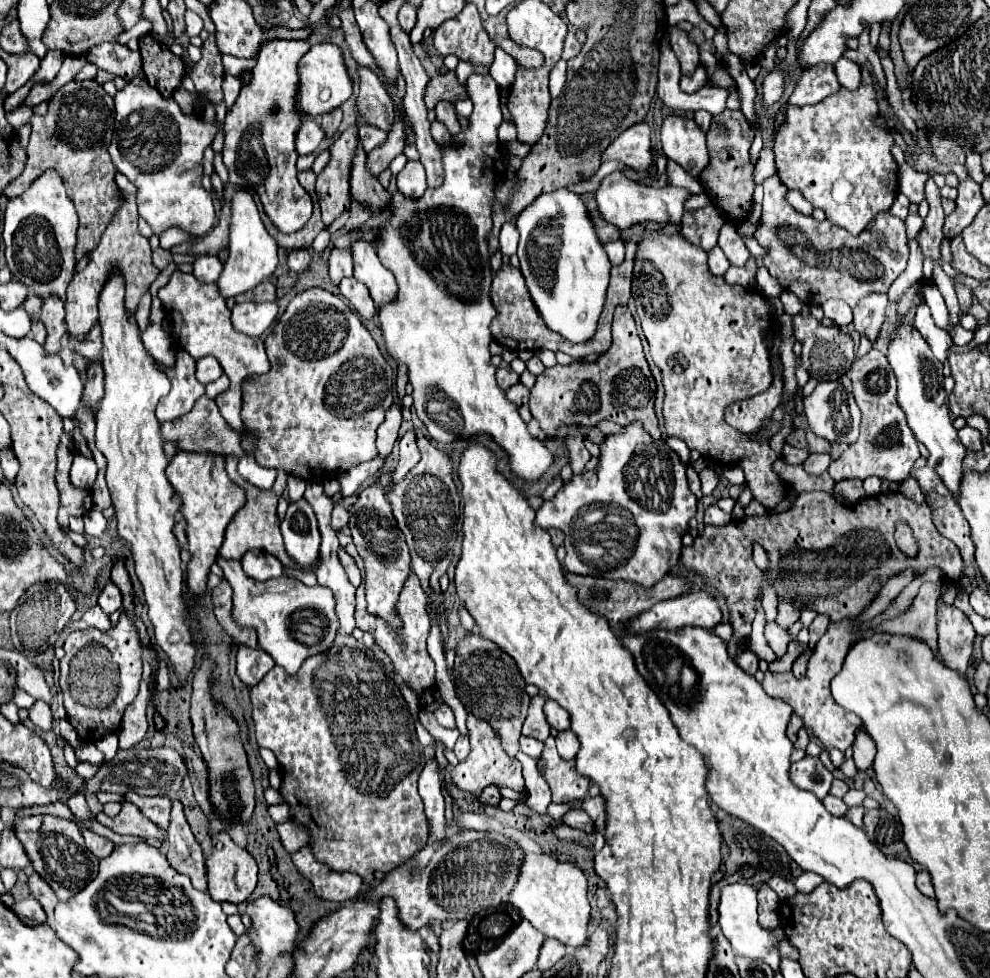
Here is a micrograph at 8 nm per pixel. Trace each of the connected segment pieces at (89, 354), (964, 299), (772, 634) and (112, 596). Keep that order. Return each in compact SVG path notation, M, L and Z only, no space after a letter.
M96 324L90 334L86 336L86 342L70 342L72 350L82 354L84 358L100 358L102 352L102 336L100 336L100 326Z
M954 280L954 288L956 288L958 300L960 300L960 308L962 308L962 312L966 312L968 304L970 304L970 300L972 300L972 290L966 288L966 286L962 286L958 280Z
M770 622L770 624L766 624L766 632L764 634L766 634L766 640L768 640L770 648L774 650L776 658L782 658L784 652L786 652L786 646L790 642L786 630L780 628L776 622Z
M108 582L106 588L100 592L100 596L98 596L98 606L100 606L108 616L110 616L112 612L116 612L116 610L122 608L120 590L118 590L112 582Z

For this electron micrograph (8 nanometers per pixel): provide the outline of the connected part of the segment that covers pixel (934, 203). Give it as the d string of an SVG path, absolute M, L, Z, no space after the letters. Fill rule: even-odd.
M932 177L925 185L925 199L929 203L929 212L924 218L924 226L918 232L918 244L926 258L940 258L940 242L944 239L943 226L945 214L940 200L940 191Z

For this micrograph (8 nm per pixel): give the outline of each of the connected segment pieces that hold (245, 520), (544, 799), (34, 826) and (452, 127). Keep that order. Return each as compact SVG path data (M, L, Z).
M228 456L228 460L226 460L226 472L228 472L228 476L230 476L230 480L234 484L238 484L242 490L246 490L246 504L244 504L244 508L240 508L236 512L236 516L228 524L228 528L226 528L226 540L224 540L222 548L220 548L220 556L226 558L226 560L240 560L248 550L264 550L264 552L270 552L272 556L276 556L286 566L298 568L298 566L292 564L292 560L288 558L288 554L284 550L282 534L280 534L280 528L278 528L278 516L276 516L278 498L282 498L282 494L286 490L286 478L288 478L288 474L280 470L274 486L270 490L260 490L260 488L248 484L242 476L238 476L236 464L238 464L236 458L234 456Z
M518 752L516 758L518 758L518 762L522 764L522 770L524 770L524 780L526 780L526 790L528 790L526 804L532 810L536 810L538 814L544 816L546 814L546 808L550 804L550 788L544 782L544 778L540 776L534 758L526 756L524 752Z
M32 816L14 822L16 836L24 844L34 870L52 886L60 900L72 898L98 874L98 858L88 852L80 828L72 820L54 816Z
M438 102L438 106L436 106L436 118L446 124L446 128L450 130L450 134L456 134L458 130L462 130L460 122L456 118L456 106L452 102Z

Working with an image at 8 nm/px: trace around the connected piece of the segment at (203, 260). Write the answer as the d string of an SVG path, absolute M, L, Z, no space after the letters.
M200 256L200 258L196 258L196 262L192 266L194 266L192 274L200 282L216 282L224 268L222 262L218 260L218 256Z

